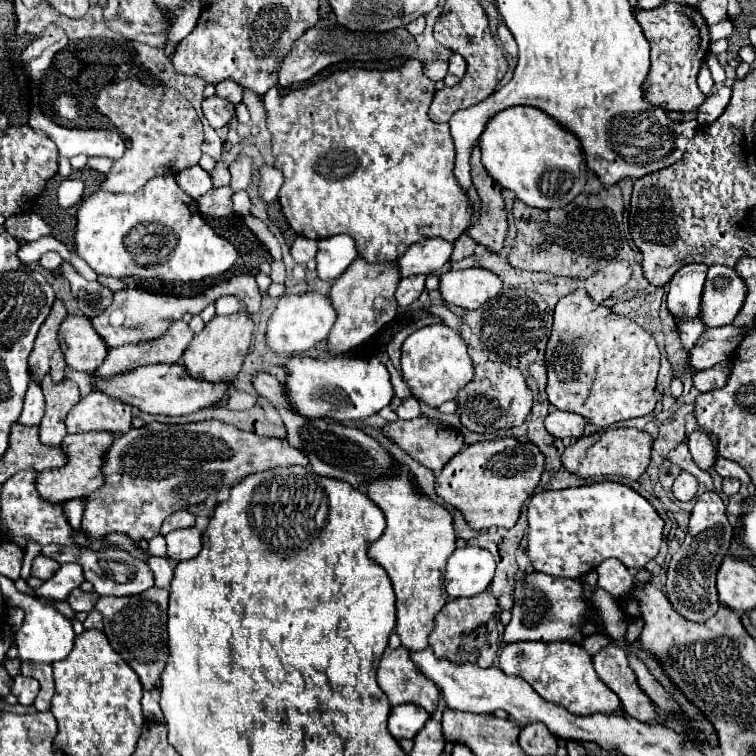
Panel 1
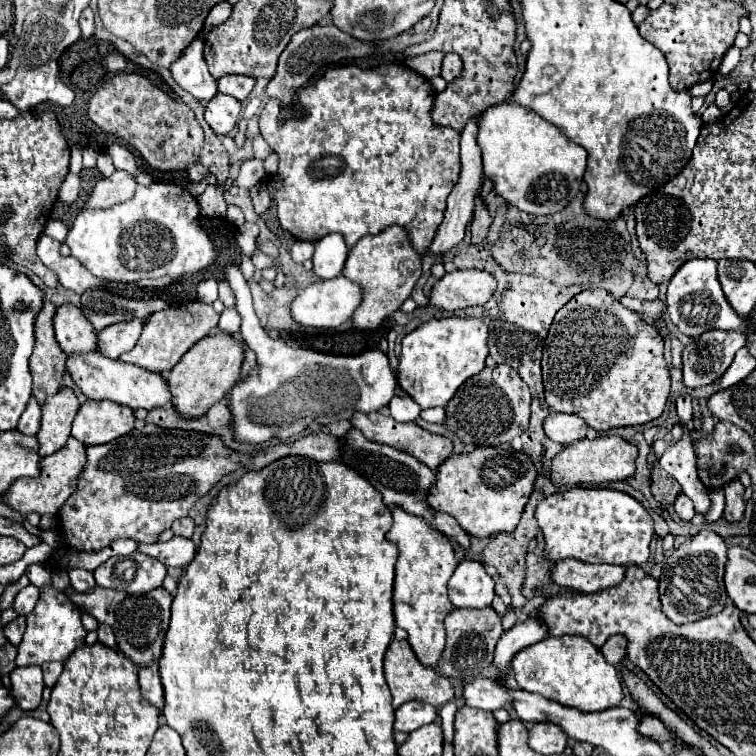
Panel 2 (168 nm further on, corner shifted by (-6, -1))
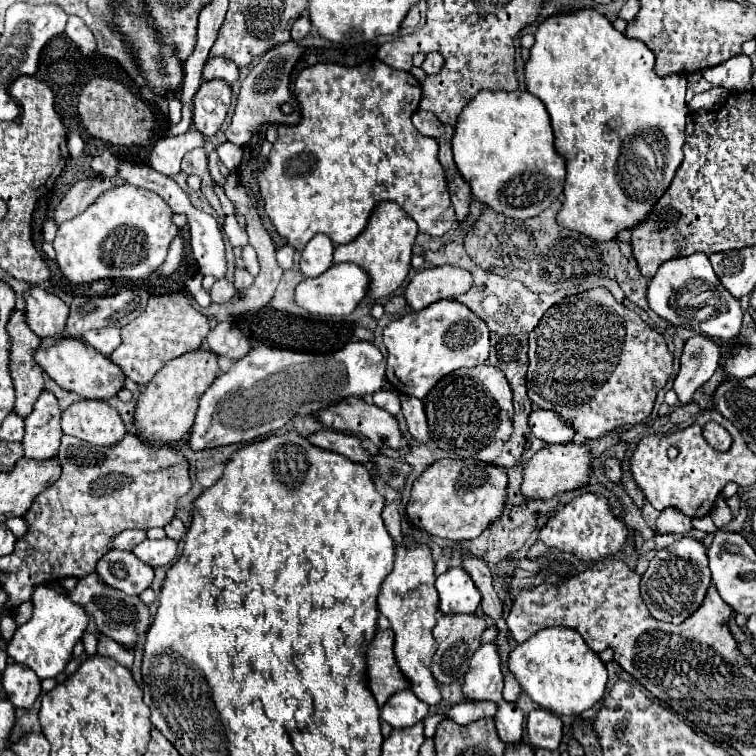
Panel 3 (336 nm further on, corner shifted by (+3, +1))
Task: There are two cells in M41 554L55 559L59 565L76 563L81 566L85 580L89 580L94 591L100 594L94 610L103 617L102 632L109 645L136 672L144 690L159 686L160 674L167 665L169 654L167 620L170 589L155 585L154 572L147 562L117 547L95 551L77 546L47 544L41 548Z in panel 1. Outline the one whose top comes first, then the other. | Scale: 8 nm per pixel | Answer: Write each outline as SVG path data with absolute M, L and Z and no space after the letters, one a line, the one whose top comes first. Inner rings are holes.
M47 544L41 548L41 554L55 559L59 565L76 563L81 566L85 580L89 580L93 584L94 591L100 596L133 596L141 594L155 585L154 572L149 568L147 562L136 558L127 551L120 551L117 547L95 551L77 546Z
M157 585L133 596L100 596L94 610L103 617L107 641L111 648L136 672L144 690L160 685L160 674L167 665L169 647L167 644L168 598L170 589Z

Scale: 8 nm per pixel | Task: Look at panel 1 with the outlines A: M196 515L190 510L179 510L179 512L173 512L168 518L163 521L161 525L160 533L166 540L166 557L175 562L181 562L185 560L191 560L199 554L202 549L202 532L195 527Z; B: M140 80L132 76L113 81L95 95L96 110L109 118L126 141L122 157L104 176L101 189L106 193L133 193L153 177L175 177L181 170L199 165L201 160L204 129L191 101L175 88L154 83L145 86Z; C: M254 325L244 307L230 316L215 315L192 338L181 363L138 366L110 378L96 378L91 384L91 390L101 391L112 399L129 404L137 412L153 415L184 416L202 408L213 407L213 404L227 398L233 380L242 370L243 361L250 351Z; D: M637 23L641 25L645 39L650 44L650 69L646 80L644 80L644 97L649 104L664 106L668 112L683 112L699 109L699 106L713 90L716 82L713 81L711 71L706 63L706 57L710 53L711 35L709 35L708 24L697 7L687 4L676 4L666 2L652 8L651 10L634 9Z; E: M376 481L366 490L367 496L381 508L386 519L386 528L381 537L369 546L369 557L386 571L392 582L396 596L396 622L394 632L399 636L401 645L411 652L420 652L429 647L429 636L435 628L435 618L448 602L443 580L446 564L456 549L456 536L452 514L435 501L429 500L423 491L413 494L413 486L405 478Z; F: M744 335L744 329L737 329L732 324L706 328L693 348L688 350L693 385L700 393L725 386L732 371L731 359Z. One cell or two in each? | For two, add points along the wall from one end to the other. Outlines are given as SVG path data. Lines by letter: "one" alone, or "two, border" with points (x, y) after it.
A: two, border (194, 526), (177, 528), (169, 531), (164, 536)
B: one
C: two, border (180, 363), (189, 376), (211, 382), (231, 383)
D: two, border (705, 63), (699, 68), (696, 75), (698, 88), (705, 95)
E: one
F: two, border (730, 360), (723, 360), (711, 367), (693, 373)

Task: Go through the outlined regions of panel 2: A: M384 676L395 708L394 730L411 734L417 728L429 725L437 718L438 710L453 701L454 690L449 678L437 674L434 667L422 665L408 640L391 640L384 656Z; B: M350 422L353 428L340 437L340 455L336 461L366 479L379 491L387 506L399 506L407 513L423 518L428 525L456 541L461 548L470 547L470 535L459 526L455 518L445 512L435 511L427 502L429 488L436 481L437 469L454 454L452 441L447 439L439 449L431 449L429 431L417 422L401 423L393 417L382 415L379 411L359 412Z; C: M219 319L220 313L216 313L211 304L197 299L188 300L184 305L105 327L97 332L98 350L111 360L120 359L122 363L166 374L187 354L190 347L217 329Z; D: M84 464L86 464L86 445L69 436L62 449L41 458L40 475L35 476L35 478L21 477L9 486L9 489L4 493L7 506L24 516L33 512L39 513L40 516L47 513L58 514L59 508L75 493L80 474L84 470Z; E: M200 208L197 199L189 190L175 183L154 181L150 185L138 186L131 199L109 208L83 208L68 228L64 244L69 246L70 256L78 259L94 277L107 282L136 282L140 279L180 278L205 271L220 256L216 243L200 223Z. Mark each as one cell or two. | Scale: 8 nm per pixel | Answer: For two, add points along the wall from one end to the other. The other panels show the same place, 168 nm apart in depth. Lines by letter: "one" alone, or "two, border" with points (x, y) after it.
A: two, border (395, 709), (408, 700), (413, 699), (426, 702), (438, 709)
B: two, border (353, 429), (359, 430), (369, 439), (412, 454), (435, 472)
C: two, border (150, 314), (142, 324), (142, 330), (135, 344), (119, 358)
D: one
E: one

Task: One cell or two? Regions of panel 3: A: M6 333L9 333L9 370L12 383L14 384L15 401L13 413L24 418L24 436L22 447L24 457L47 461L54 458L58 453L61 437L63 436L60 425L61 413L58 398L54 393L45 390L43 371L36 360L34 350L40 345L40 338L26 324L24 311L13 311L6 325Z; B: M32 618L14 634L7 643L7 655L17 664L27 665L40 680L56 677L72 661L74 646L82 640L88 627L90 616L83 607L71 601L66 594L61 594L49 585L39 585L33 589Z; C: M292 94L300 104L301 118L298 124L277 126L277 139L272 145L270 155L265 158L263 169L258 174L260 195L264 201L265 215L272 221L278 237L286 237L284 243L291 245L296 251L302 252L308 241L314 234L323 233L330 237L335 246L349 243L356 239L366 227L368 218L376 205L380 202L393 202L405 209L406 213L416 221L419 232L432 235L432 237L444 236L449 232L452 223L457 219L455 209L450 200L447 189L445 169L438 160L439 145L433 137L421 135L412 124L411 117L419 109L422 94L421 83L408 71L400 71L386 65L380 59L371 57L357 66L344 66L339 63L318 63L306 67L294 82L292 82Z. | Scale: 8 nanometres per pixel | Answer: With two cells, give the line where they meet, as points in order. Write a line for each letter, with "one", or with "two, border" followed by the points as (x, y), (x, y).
A: two, border (44, 389), (33, 404), (25, 418)
B: one
C: one

